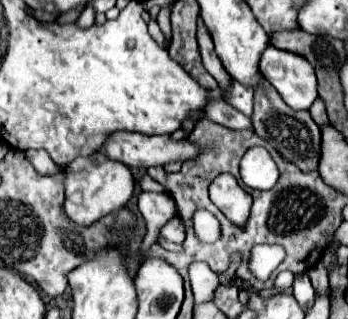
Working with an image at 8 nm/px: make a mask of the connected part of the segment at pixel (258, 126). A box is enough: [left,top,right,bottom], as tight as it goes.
[251,80,321,170]

